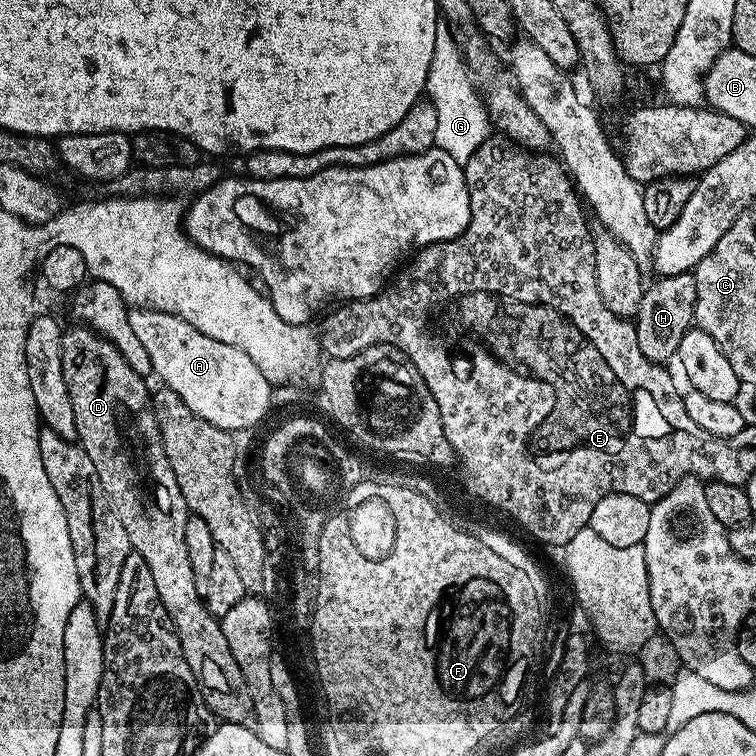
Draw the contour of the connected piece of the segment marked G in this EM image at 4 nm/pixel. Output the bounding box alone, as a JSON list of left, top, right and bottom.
[427,26,494,166]

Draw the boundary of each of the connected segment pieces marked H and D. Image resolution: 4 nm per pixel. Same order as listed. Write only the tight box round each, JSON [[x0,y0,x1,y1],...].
[[634,272,696,365],[60,326,255,725]]

